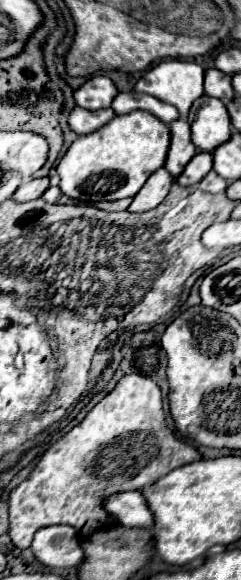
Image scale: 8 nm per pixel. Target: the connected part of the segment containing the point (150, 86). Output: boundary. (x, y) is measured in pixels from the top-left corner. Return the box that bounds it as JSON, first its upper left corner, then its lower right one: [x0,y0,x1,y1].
[134,59,204,117]

